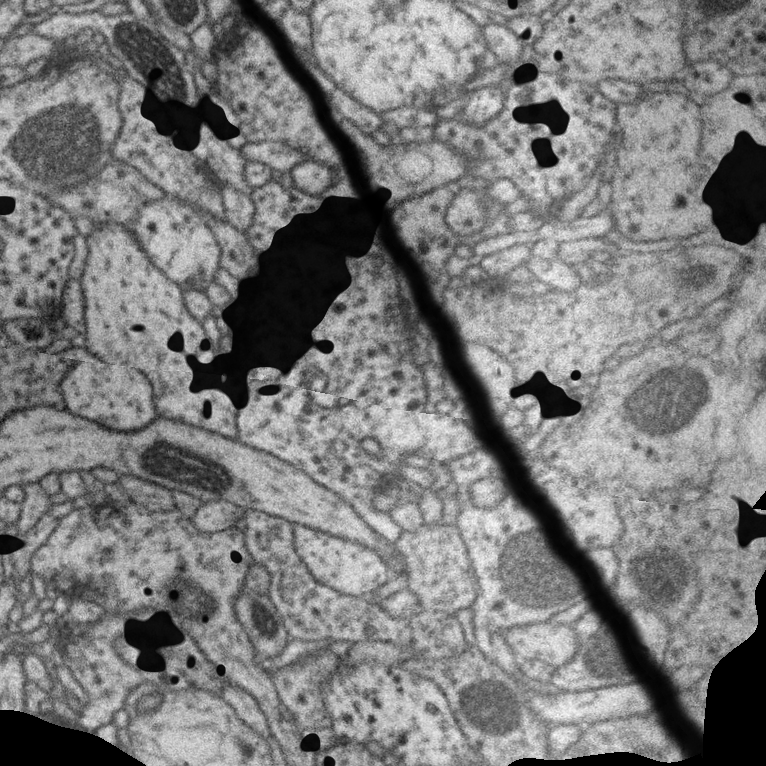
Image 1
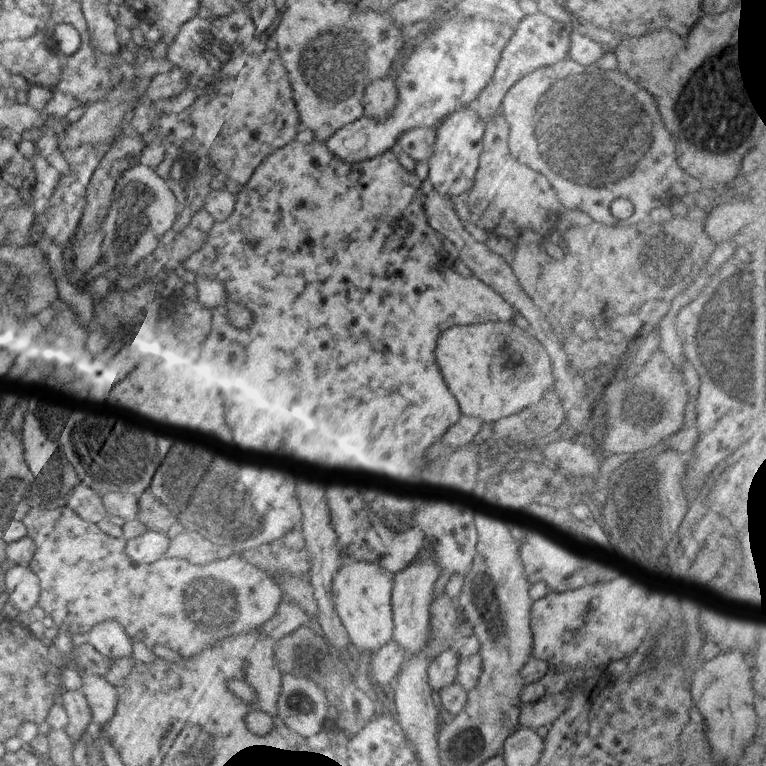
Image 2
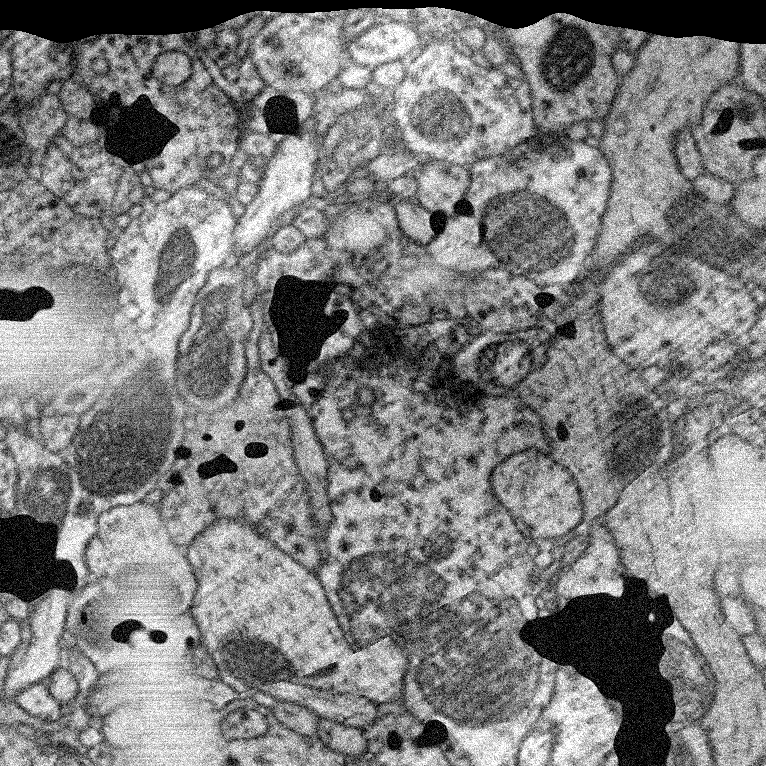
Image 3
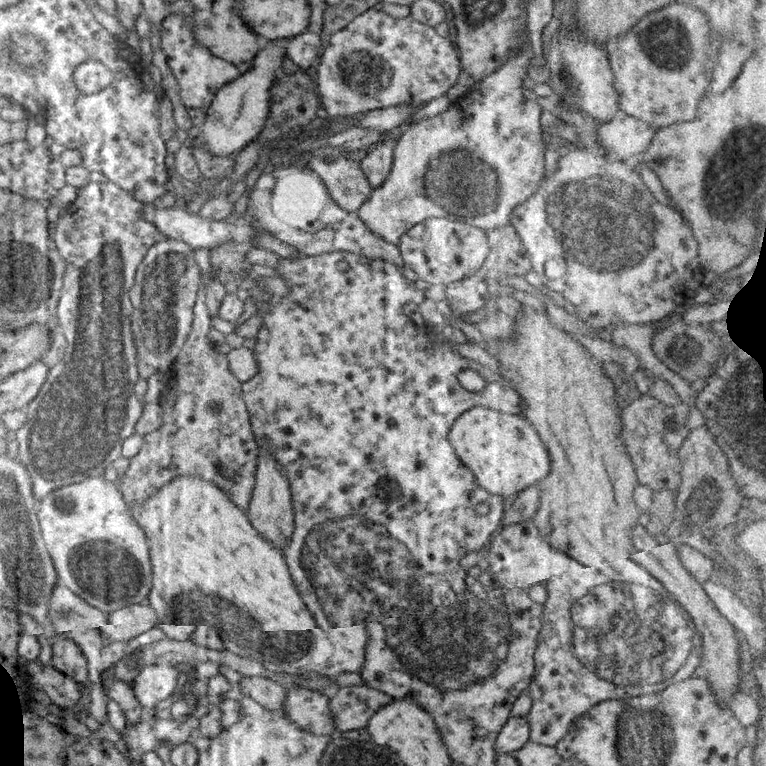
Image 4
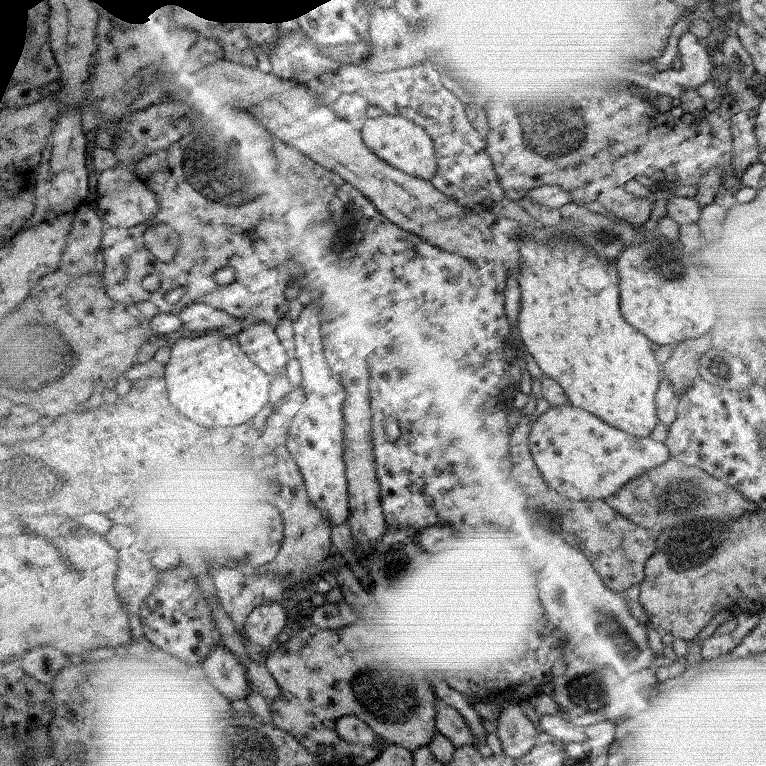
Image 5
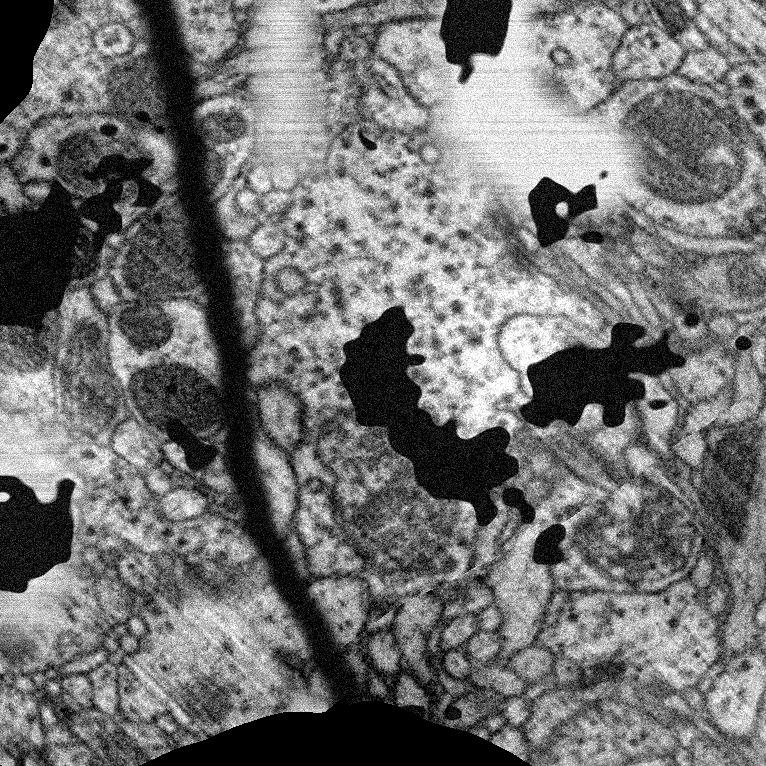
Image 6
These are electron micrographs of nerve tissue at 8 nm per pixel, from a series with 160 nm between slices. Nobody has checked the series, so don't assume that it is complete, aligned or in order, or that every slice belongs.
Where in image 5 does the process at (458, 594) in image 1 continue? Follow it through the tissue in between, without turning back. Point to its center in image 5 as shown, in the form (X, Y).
(308, 187)

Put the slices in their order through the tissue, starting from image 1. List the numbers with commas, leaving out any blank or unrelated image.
1, 5, 2, 6, 4, 3

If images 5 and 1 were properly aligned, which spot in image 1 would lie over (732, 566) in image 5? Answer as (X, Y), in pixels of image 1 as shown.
(22, 115)

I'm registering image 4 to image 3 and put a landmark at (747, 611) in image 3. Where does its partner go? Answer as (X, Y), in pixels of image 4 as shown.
(719, 560)

